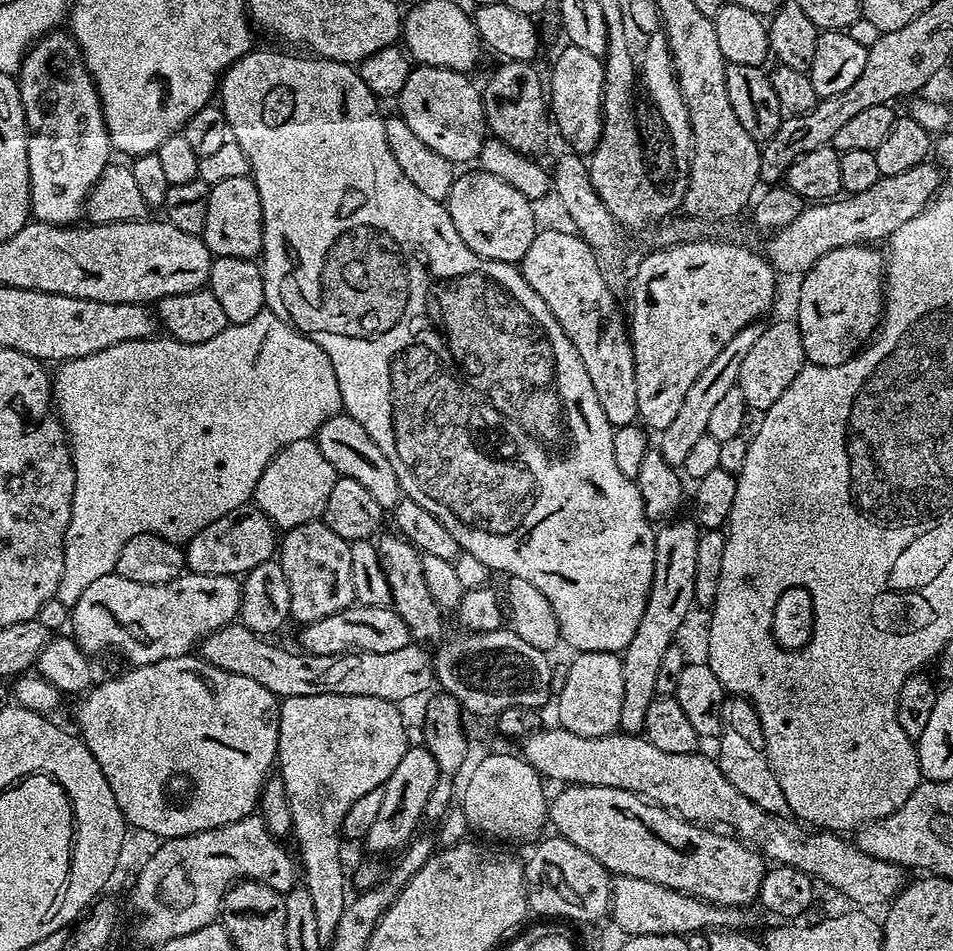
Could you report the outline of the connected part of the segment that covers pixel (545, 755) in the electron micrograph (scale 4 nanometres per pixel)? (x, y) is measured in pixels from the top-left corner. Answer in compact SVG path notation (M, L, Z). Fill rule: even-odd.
M559 726L547 728L532 733L523 741L522 756L548 780L561 780L559 783L564 786L589 784L630 790L676 813L683 820L719 826L756 849L773 865L794 866L821 885L829 884L834 891L853 900L856 906L887 905L904 889L905 869L866 854L851 839L843 840L840 837L843 835L832 830L812 830L808 837L804 837L800 832L784 828L788 827L785 821L762 810L762 806L754 806L750 798L738 794L738 790L726 782L726 774L722 774L719 763L713 757L711 760L708 756L700 756L699 751L666 754L666 750L658 750L658 746L644 739L643 735L613 734L602 738L582 738Z

